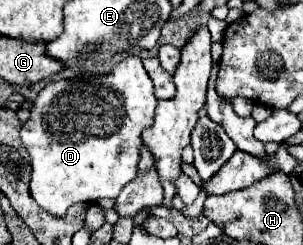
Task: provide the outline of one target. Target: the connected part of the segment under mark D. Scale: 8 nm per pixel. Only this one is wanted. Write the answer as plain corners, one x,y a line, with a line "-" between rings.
126,54
112,66
108,74
56,80
46,84
30,108
30,118
22,124
20,140
28,148
32,178
30,194
52,216
64,216
68,208
80,202
92,202
102,198
116,198
120,190
136,176
140,158
140,134
152,124
156,96
152,80
148,78
142,58

